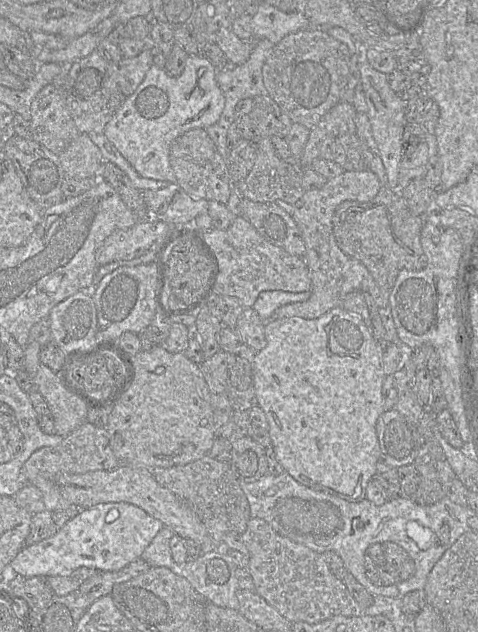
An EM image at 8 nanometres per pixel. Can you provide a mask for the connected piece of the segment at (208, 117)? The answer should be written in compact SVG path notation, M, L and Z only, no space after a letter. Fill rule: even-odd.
M188 55L179 76L170 76L165 69L153 64L142 83L106 124L103 134L140 176L175 183L169 163L173 141L190 129L206 129L214 125L224 105L225 98L217 82L215 66L204 57Z

